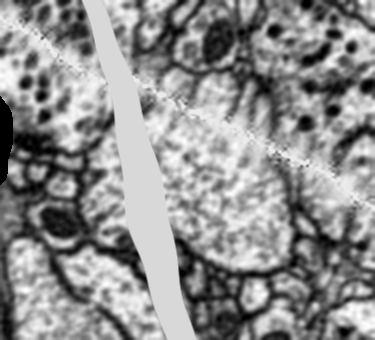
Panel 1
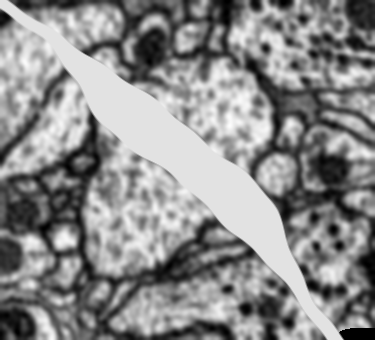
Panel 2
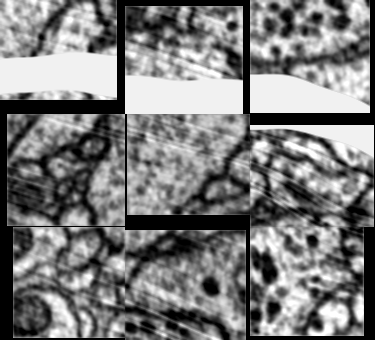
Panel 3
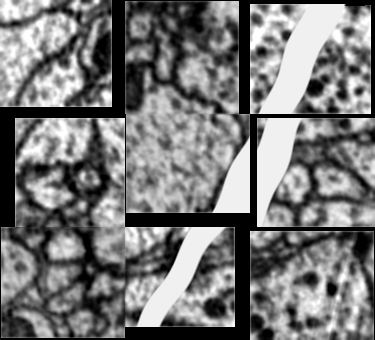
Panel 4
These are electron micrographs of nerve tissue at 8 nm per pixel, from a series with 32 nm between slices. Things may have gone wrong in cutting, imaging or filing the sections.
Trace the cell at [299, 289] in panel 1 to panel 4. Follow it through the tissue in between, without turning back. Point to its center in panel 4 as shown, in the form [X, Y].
[55, 277]

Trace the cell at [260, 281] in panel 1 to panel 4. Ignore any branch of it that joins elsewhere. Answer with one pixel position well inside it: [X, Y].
[70, 247]

